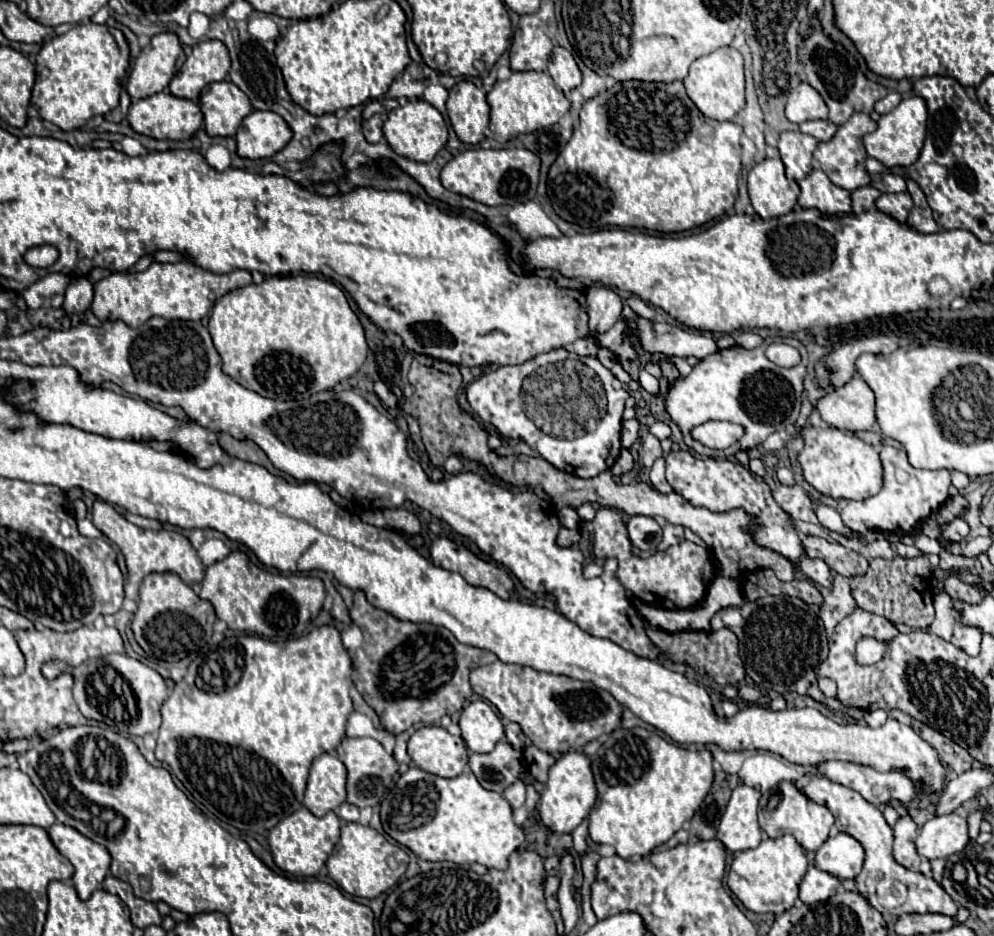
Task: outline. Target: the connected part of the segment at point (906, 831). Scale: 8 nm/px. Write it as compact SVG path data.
M908 815L900 817L896 821L896 825L894 825L894 859L902 867L916 869L920 865L920 857L914 847L916 835L918 835L918 829Z

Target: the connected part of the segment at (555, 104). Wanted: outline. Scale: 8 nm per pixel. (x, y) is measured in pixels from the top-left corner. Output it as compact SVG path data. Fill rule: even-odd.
M514 71L506 81L496 81L488 93L490 105L490 131L500 141L514 139L520 133L532 133L542 127L558 123L558 119L570 109L570 101L552 83L548 73L538 71Z

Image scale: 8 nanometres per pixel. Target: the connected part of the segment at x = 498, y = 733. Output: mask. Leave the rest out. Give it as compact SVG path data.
M472 701L462 709L460 729L468 751L472 753L488 753L504 739L502 721L484 701Z

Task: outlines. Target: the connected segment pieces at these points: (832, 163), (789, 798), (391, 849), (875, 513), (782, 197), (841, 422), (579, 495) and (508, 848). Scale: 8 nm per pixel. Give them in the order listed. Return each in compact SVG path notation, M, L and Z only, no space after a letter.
M854 113L846 123L838 125L836 135L828 141L828 143L818 143L816 151L814 151L814 159L818 161L820 169L828 175L828 179L848 191L854 191L858 187L864 187L872 181L872 177L866 171L866 151L862 145L862 137L864 137L864 127L872 127L872 131L876 129L876 121L872 121L866 113Z
M782 781L762 795L758 809L758 823L768 833L768 837L780 837L790 833L806 851L816 851L828 839L830 827L834 825L834 817L826 807L806 799L794 783Z
M342 823L340 841L334 845L326 867L330 879L334 879L342 891L364 899L374 899L398 883L408 867L408 855L398 845L386 841L386 837L372 827L364 827L360 823Z
M882 447L880 459L884 465L884 485L880 493L864 501L840 499L836 509L852 531L866 533L866 531L880 529L896 535L914 535L922 525L922 521L926 521L934 511L938 511L948 499L950 471L948 469L940 469L940 471L914 469L906 459L906 451L894 449L894 447Z
M764 159L748 173L748 193L754 211L762 219L772 219L794 209L800 187L786 179L782 159Z
M860 375L818 401L820 417L848 431L872 431L876 427L876 397Z
M558 471L558 479L550 477L548 481L544 481L544 489L552 489L550 495L554 497L554 505L560 507L580 507L586 501L598 501L602 507L618 507L628 515L650 515L650 517L664 517L668 523L674 525L682 525L692 529L698 537L702 537L702 541L706 543L706 547L710 549L716 565L718 565L718 575L722 577L736 577L742 571L752 571L756 567L768 567L772 569L778 579L782 581L792 581L796 577L796 573L800 571L796 567L796 563L792 563L790 559L784 559L784 555L776 555L776 551L768 551L768 547L760 547L760 543L756 543L756 539L752 539L752 531L748 531L748 527L752 527L752 515L748 515L746 511L724 511L724 515L708 511L706 507L692 507L682 495L676 493L658 493L656 489L652 489L648 483L636 483L636 485L618 485L612 481L612 473L610 471L602 471L600 475L592 477L592 479L580 479L580 477L572 477L564 471Z
M410 767L382 801L384 831L424 861L452 861L458 865L482 863L488 869L506 869L508 857L524 843L524 831L514 823L510 803L484 789L468 769L454 779L442 779Z

